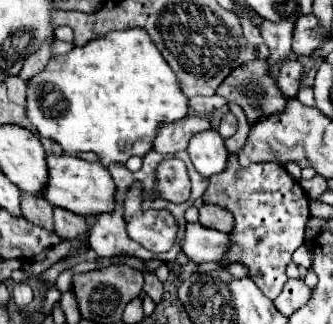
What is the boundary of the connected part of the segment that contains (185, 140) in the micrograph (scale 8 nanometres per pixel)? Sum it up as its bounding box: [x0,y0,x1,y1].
[155,116,211,154]

